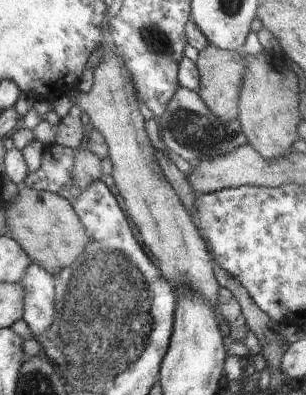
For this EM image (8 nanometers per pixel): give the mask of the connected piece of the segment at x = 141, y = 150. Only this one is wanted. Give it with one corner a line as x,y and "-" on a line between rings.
110,50
103,54
101,62
93,69
94,81
88,93
76,93
75,102
89,116
88,128
101,132
108,146
108,158
113,164
112,177
119,190
131,222
137,226
143,244
153,254
165,278
179,284
179,278
187,278
195,292
201,292
205,302
213,308
213,314
221,318
221,328
227,333
227,320
219,310
220,283
216,278
211,252
197,230
176,189
165,180
153,146
145,134
145,120
139,112
139,102
131,84
131,77
124,60

